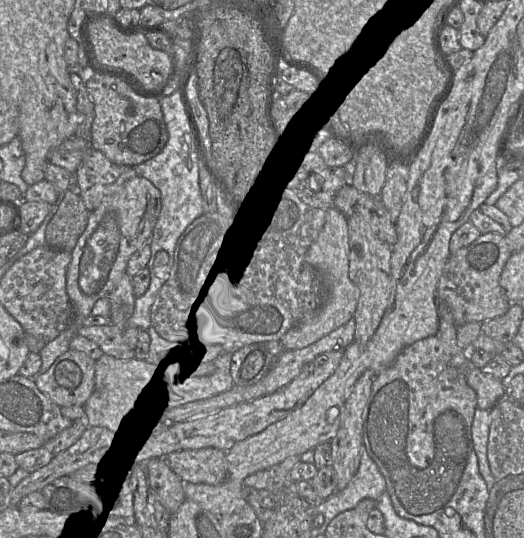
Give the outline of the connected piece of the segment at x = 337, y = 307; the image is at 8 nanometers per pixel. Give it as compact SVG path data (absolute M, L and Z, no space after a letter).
M336 207L326 210L326 221L305 254L305 261L322 274L326 296L321 306L297 322L280 340L284 350L301 349L354 319L359 289L349 277L349 231L347 217Z

